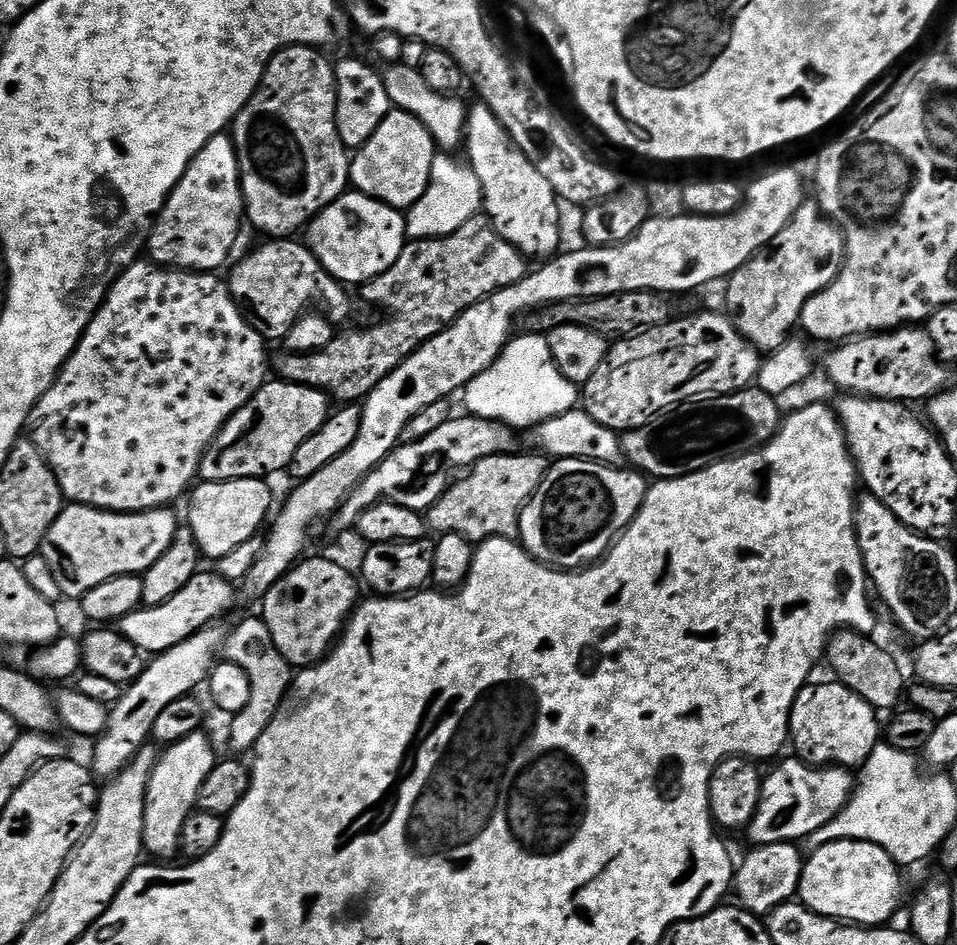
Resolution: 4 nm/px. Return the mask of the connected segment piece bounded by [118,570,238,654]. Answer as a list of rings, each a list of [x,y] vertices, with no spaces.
[[[201,570],[196,573],[170,602],[162,602],[158,606],[143,606],[136,611],[126,614],[118,621],[118,630],[134,646],[138,646],[145,654],[159,654],[178,646],[178,642],[186,642],[198,630],[202,630],[207,624],[215,624],[232,608],[232,603],[238,596],[238,588],[233,581],[223,580],[212,570]]]

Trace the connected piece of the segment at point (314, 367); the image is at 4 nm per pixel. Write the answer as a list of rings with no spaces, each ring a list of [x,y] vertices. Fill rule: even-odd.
[[[477,214],[470,218],[458,230],[447,234],[436,234],[431,238],[412,238],[405,243],[402,254],[398,254],[398,262],[390,266],[378,278],[368,281],[359,289],[360,296],[368,304],[389,312],[385,320],[372,324],[369,328],[352,328],[349,332],[333,335],[330,346],[317,352],[303,354],[283,354],[275,357],[274,372],[279,379],[289,380],[292,384],[305,384],[325,392],[328,397],[336,402],[360,402],[370,395],[374,386],[386,378],[410,354],[414,354],[430,338],[434,338],[443,328],[449,328],[453,322],[470,306],[479,300],[486,299],[490,294],[502,290],[506,286],[514,286],[523,276],[530,271],[529,261],[510,242],[503,240],[492,229],[487,216]]]

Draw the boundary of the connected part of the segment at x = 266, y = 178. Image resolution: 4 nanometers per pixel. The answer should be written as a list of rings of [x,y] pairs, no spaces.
[[[291,44],[289,48],[284,48],[281,52],[276,52],[274,58],[268,64],[268,69],[264,72],[264,77],[257,88],[256,93],[246,102],[246,106],[236,116],[230,125],[230,135],[236,144],[236,157],[240,163],[240,185],[244,191],[244,210],[247,223],[253,224],[260,232],[265,232],[268,238],[288,238],[296,231],[311,224],[312,219],[320,213],[326,206],[330,206],[340,196],[344,195],[349,187],[349,163],[350,152],[344,147],[342,138],[336,129],[336,69],[333,61],[327,60],[323,56],[321,49],[307,44]]]

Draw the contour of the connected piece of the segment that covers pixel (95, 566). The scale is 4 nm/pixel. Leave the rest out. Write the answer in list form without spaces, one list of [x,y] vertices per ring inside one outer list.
[[[69,503],[58,514],[44,539],[42,554],[54,570],[61,597],[85,596],[94,586],[119,576],[139,576],[154,566],[174,542],[178,527],[171,507],[151,508],[148,512],[107,512],[85,504]]]

